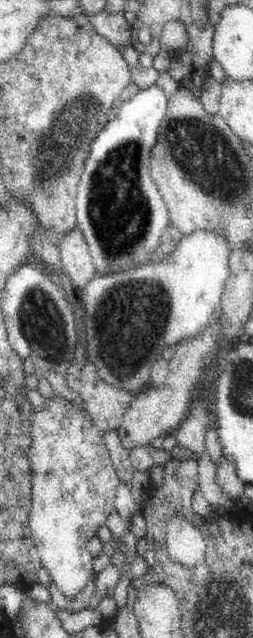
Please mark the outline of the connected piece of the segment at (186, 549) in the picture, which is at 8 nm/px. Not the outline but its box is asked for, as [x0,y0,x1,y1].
[166,516,207,568]

